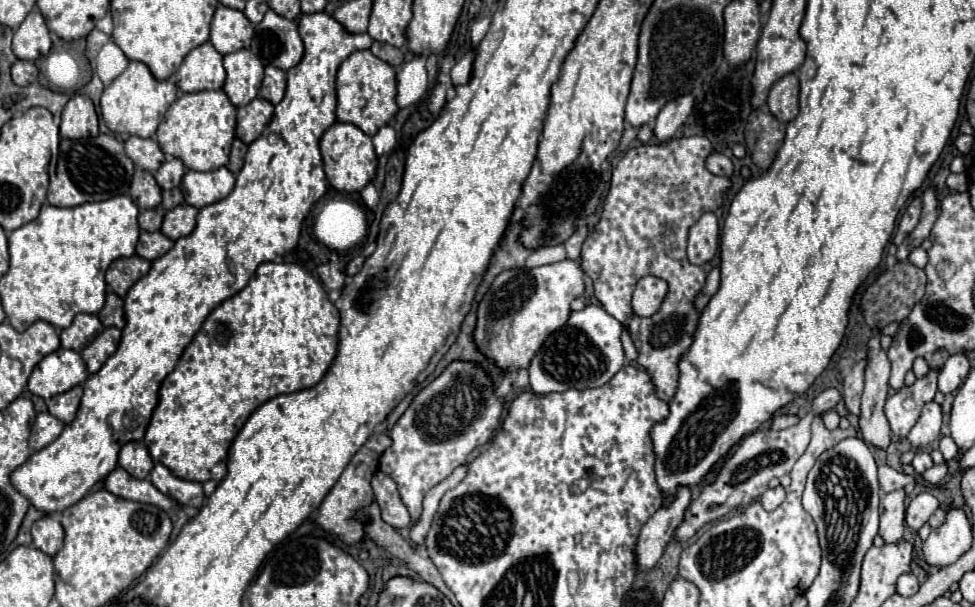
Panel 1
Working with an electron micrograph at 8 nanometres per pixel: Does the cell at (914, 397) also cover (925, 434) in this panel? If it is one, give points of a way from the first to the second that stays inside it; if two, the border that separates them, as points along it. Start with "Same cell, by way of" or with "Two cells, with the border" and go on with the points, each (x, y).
Two cells, with the border (905, 439), (911, 428), (915, 426), (917, 420), (921, 417), (923, 408), (933, 401)

